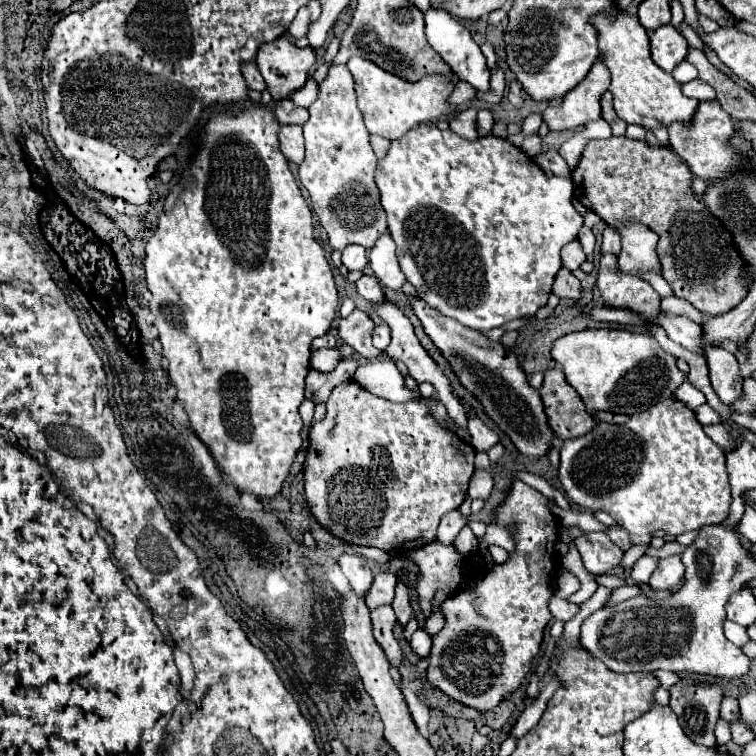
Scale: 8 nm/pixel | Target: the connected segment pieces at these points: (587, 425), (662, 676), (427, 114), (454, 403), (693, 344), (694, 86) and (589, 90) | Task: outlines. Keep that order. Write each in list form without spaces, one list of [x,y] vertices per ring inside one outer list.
[[[558,365],[544,371],[544,383],[540,395],[546,407],[550,427],[558,435],[558,439],[566,441],[572,437],[586,435],[590,429],[594,429],[596,421],[586,411],[578,393],[570,389]]]
[[[654,671],[654,675],[658,677],[658,681],[662,683],[664,689],[670,689],[670,687],[674,687],[674,683],[680,681],[680,677],[676,673],[668,673],[668,671]]]
[[[352,57],[348,63],[348,69],[356,81],[356,95],[358,95],[358,107],[364,115],[366,129],[374,135],[382,135],[386,139],[400,139],[408,129],[438,121],[442,115],[452,115],[456,109],[448,105],[448,97],[458,83],[458,77],[454,73],[442,77],[442,75],[428,75],[418,83],[408,83],[392,73],[386,73],[372,61],[366,61],[362,57]]]
[[[384,301],[384,303],[380,303],[380,305],[374,305],[374,309],[378,311],[380,319],[384,319],[384,321],[390,325],[390,329],[392,329],[392,341],[390,341],[390,345],[386,347],[386,355],[388,355],[390,359],[394,359],[394,361],[402,361],[402,363],[408,367],[410,377],[412,377],[416,383],[422,383],[422,381],[432,383],[434,389],[436,389],[436,397],[444,403],[444,407],[446,407],[450,419],[454,419],[454,423],[458,423],[458,427],[462,427],[462,429],[466,431],[466,421],[468,421],[468,419],[466,419],[466,413],[464,413],[460,401],[456,399],[456,395],[452,393],[452,387],[450,387],[448,379],[444,377],[444,373],[440,371],[440,367],[430,359],[430,355],[426,353],[426,349],[420,345],[418,337],[414,335],[414,327],[412,327],[410,319],[408,319],[394,303],[390,303],[390,301]]]
[[[660,311],[660,315],[658,315],[658,325],[664,327],[664,331],[668,333],[668,337],[670,337],[672,341],[684,345],[684,347],[690,349],[690,351],[702,353],[702,349],[700,349],[702,327],[696,325],[690,317]]]
[[[694,79],[694,81],[686,83],[686,85],[682,85],[682,93],[686,97],[698,99],[698,101],[712,101],[712,99],[716,99],[714,89],[706,81],[702,81],[702,79]]]
[[[596,61],[586,79],[578,83],[574,91],[568,91],[564,95],[560,107],[546,107],[546,111],[542,113],[542,121],[548,123],[550,131],[564,131],[600,119],[600,97],[608,89],[608,85],[610,71],[606,71],[606,67]]]

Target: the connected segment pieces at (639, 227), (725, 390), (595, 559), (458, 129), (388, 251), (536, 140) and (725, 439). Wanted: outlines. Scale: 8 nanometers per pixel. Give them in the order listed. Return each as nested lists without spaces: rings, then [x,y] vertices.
[[[630,219],[622,227],[616,227],[622,239],[622,253],[618,255],[618,265],[624,273],[634,271],[656,271],[660,273],[660,263],[656,255],[658,235],[646,225]]]
[[[706,347],[710,381],[724,405],[732,405],[742,397],[742,375],[736,357],[722,347]]]
[[[582,533],[574,539],[574,543],[582,555],[584,567],[594,575],[612,571],[624,557],[624,551],[612,543],[606,533]]]
[[[469,108],[465,111],[462,111],[457,118],[450,121],[449,127],[456,134],[473,141],[478,138],[478,134],[475,127],[477,117],[477,110],[474,108]]]
[[[384,233],[378,237],[376,245],[368,251],[370,267],[376,275],[376,279],[390,289],[400,289],[406,281],[404,273],[400,271],[398,259],[396,259],[396,243],[390,239],[390,233]]]
[[[534,134],[525,138],[521,149],[523,149],[523,151],[527,153],[529,157],[534,157],[540,153],[541,142],[541,138],[537,134]]]
[[[704,425],[704,431],[706,431],[706,435],[714,443],[718,443],[724,449],[724,453],[732,451],[732,447],[730,447],[730,435],[728,435],[728,429],[724,425]]]

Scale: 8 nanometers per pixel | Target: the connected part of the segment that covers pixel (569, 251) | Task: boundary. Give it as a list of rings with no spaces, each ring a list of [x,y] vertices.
[[[576,239],[570,241],[566,247],[562,247],[560,257],[562,257],[562,265],[566,269],[570,269],[570,271],[576,271],[586,259],[586,255],[584,255],[584,251],[582,251],[582,247],[580,247],[580,243]]]

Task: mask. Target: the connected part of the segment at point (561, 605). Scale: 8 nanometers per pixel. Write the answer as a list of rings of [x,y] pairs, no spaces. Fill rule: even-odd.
[[[554,595],[554,597],[548,601],[548,609],[550,609],[550,613],[554,615],[554,619],[568,621],[568,619],[572,619],[574,613],[578,611],[578,605],[568,603],[568,601],[564,601],[564,599],[560,599],[560,597]]]

